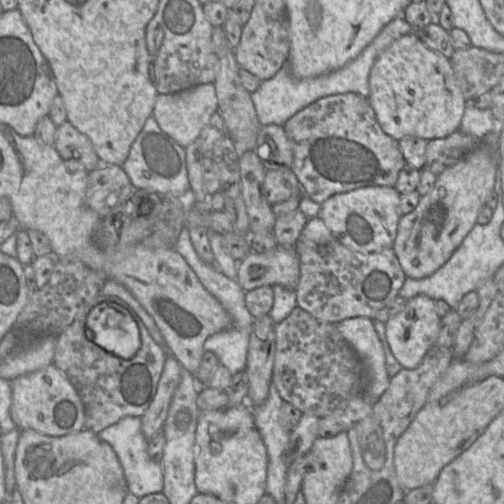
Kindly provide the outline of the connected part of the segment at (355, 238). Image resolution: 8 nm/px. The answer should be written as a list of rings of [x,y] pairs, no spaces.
[[[368,186],[337,193],[320,204],[318,217],[323,220],[335,239],[361,253],[392,248],[397,235],[400,194],[390,186]]]

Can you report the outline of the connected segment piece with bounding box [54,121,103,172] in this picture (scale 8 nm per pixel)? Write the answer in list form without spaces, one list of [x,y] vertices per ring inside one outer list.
[[[69,121],[57,126],[54,148],[63,160],[76,160],[88,172],[103,165],[90,139]]]

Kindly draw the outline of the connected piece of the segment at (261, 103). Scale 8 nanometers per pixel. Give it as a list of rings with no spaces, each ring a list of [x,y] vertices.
[[[397,16],[387,23],[372,42],[345,66],[332,72],[309,79],[295,78],[285,64],[272,78],[262,81],[257,90],[251,93],[257,117],[261,126],[276,124],[282,126],[291,116],[312,102],[329,95],[354,92],[367,97],[370,93],[369,74],[377,56],[394,40],[403,35],[416,33],[403,16]]]

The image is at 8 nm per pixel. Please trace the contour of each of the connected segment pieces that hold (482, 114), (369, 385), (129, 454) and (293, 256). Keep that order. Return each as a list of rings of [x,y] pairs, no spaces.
[[[466,100],[464,114],[458,130],[483,138],[489,133],[500,133],[501,121],[493,114],[490,108],[480,109]]]
[[[353,317],[336,324],[338,332],[354,350],[364,368],[363,393],[370,403],[375,403],[390,383],[385,353],[373,320]]]
[[[125,416],[101,430],[97,435],[112,447],[118,457],[129,492],[138,498],[162,492],[164,485],[162,467],[160,462],[148,456],[148,439],[142,434],[140,417]]]
[[[277,244],[265,253],[250,251],[238,263],[236,281],[244,292],[276,284],[296,290],[299,278],[299,256],[294,246]]]

